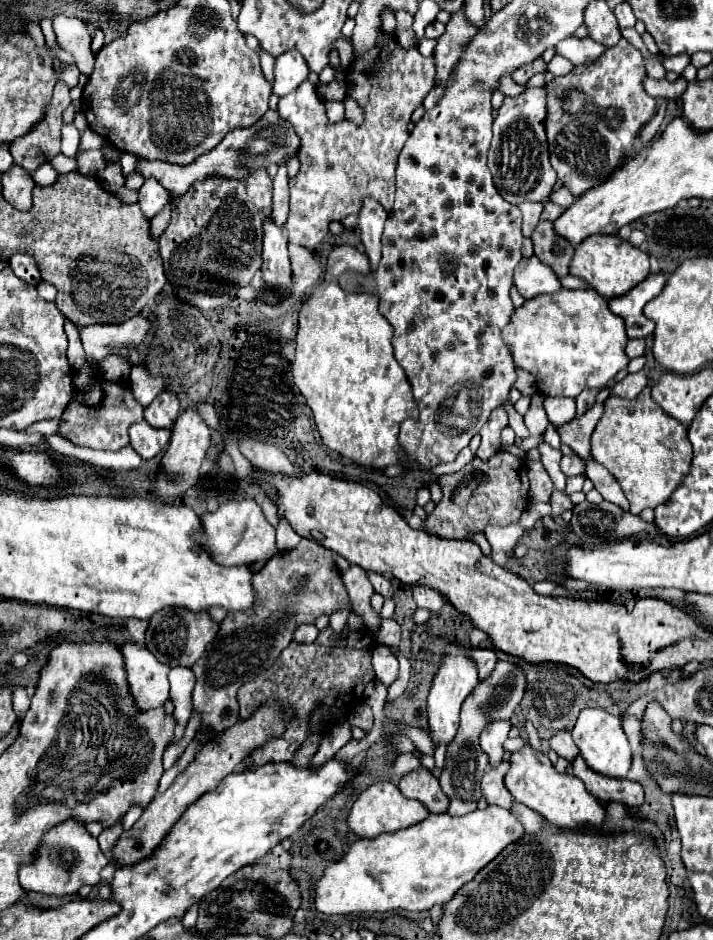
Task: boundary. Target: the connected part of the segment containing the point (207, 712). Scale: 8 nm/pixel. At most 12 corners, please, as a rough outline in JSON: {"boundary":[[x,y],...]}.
{"boundary":[[302,539],[254,575],[194,663],[216,733],[302,623],[350,609],[334,553]]}

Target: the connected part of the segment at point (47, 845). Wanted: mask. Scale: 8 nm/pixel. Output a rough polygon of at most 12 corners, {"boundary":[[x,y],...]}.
{"boundary":[[78,821],[44,835],[20,885],[48,895],[100,883],[108,855]]}

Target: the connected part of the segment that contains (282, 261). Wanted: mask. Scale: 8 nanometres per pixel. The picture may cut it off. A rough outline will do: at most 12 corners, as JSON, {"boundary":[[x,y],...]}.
{"boundary":[[272,217],[264,219],[262,279],[292,285],[288,239]]}

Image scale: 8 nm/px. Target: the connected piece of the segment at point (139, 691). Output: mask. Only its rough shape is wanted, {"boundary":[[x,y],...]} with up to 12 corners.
{"boundary":[[126,641],[128,683],[142,711],[168,701],[170,667]]}

